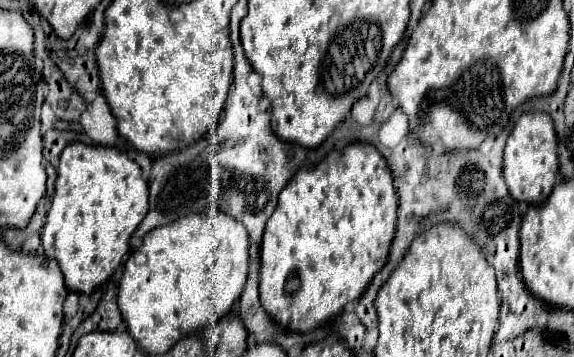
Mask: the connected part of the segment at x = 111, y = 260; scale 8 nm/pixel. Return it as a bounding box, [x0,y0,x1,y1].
[41,142,147,294]

